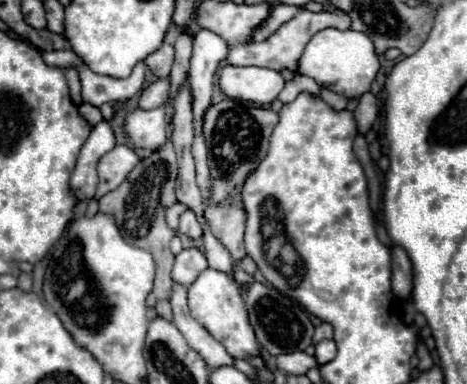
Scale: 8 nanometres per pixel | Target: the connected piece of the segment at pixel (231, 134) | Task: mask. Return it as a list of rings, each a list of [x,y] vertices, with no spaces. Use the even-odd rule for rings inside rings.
[[[225,99],[217,105],[211,105],[203,115],[203,139],[207,143],[207,163],[211,167],[211,195],[205,199],[205,219],[211,233],[229,249],[235,261],[245,257],[243,233],[247,225],[247,211],[243,207],[241,189],[251,175],[259,167],[259,163],[267,157],[267,147],[275,125],[279,123],[279,115],[271,109],[249,107],[241,101]]]

